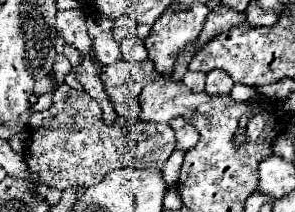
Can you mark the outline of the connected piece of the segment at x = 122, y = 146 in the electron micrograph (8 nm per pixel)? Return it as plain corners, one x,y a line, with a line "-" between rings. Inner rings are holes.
59,85
55,89
53,105
47,111
33,111
27,131
29,149
25,153
25,161
29,169
39,173
39,177
55,189
75,185
91,187
109,171
121,167
161,169
175,149
175,135
169,123
147,123
139,119
139,123
123,129
115,123
105,125
99,103
85,91
75,91
69,85

